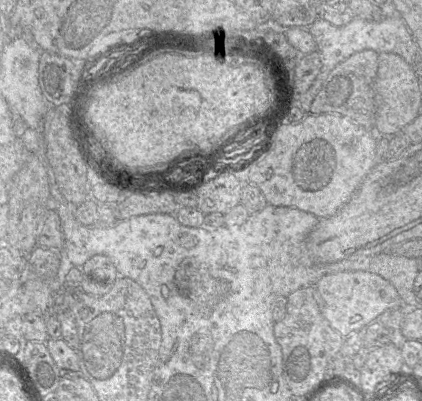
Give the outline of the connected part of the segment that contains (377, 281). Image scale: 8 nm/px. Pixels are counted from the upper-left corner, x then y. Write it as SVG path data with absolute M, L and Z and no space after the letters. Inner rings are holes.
M368 271L328 274L320 278L314 286L323 316L344 338L376 321L385 310L403 307L403 301L396 288L380 275Z

